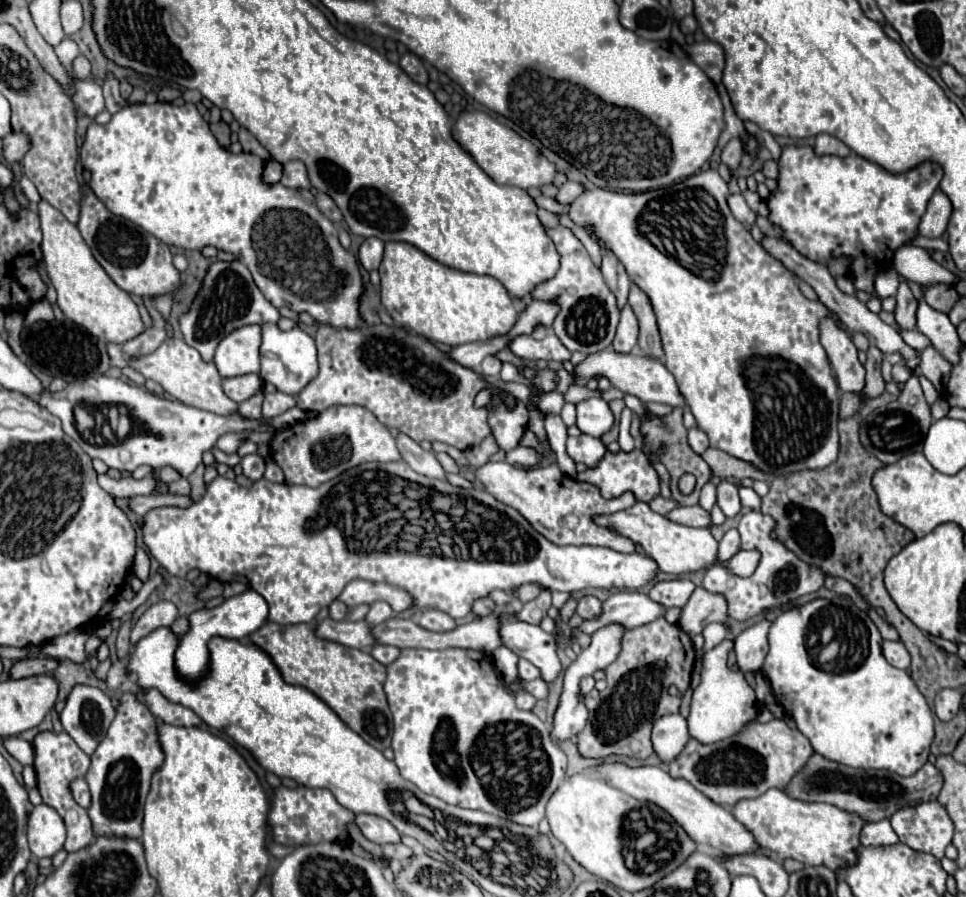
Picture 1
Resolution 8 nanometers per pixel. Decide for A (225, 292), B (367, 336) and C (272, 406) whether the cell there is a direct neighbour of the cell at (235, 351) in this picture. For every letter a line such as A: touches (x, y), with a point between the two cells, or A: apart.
A: touches (228, 334)
B: apart
C: apart

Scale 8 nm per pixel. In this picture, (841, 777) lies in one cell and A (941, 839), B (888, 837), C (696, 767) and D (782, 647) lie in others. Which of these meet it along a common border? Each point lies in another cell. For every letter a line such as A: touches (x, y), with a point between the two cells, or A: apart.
A: touches (910, 805)
B: touches (877, 820)
C: touches (798, 772)
D: touches (870, 768)

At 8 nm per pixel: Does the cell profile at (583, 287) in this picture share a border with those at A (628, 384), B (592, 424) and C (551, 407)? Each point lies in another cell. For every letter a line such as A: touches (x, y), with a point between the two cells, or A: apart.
A: touches (598, 351)
B: apart
C: apart

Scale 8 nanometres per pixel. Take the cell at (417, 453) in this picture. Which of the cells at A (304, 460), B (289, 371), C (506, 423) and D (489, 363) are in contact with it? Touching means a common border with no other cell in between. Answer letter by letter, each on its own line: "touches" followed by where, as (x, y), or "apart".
A: touches (396, 447)
B: apart
C: apart
D: apart

